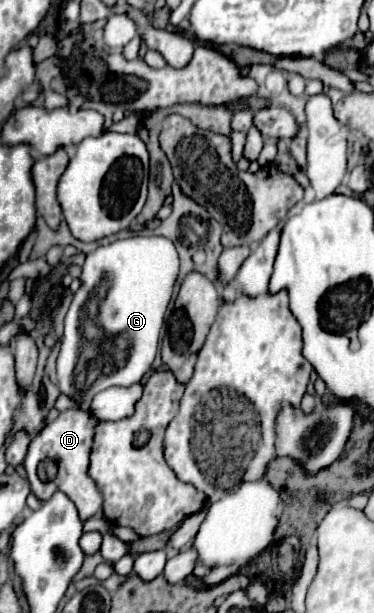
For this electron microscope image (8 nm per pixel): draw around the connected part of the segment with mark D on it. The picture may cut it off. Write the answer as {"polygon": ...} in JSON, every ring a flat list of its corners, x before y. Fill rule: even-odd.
{"polygon":[[70,408,60,412,52,422,48,422,30,442,28,454,24,458,24,470,32,486,32,494,44,502,48,500,56,490,66,492,66,496,76,504,80,512,80,520,92,518,100,508,102,508,102,496,94,484,94,480,88,476,88,458,90,458,90,448,92,448,92,438,94,438,94,426,96,418,88,412,82,412,80,408],[52,458,58,464,58,472,54,480,42,482,38,478,37,468,40,460]]}

